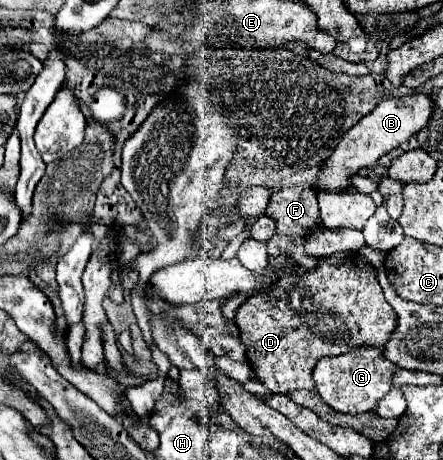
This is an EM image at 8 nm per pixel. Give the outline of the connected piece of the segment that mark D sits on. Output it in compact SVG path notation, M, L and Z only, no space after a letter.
M334 253L318 261L316 271L294 273L278 281L278 289L270 297L250 297L246 305L236 311L236 325L240 339L246 345L248 363L254 369L258 381L272 393L288 393L290 389L312 389L312 369L320 357L340 355L358 345L384 347L390 339L398 319L394 309L384 299L382 287L376 279L376 269L366 265L358 253Z

